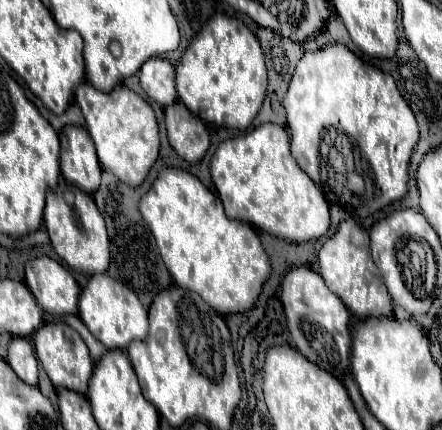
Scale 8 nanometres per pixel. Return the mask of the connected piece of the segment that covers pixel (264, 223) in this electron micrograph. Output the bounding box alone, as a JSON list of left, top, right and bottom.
[211,123,329,243]

